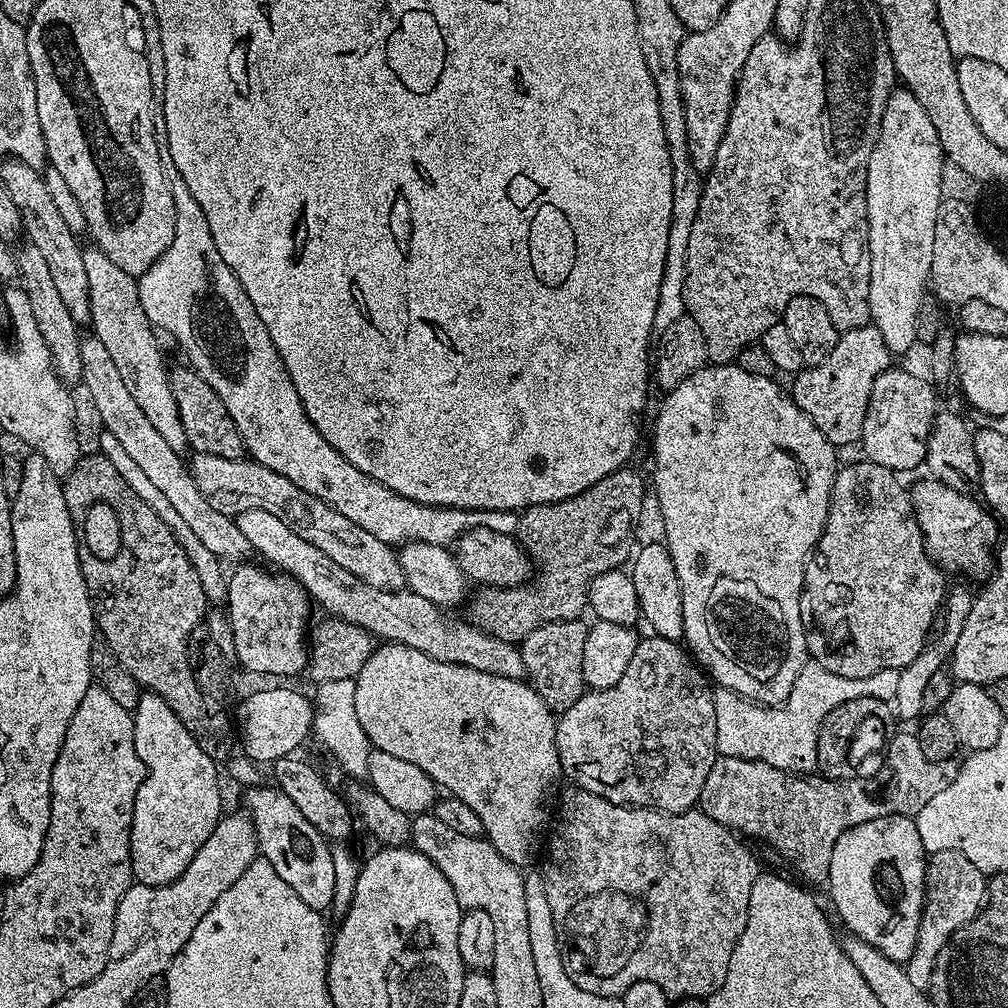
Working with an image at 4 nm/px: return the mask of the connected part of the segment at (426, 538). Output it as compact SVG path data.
M173 175L171 182L176 211L174 238L166 251L156 259L154 266L150 266L150 270L146 270L138 278L140 301L144 306L144 313L147 314L153 326L157 329L165 328L186 351L192 352L196 348L197 362L195 363L203 369L204 381L216 391L218 398L222 398L230 418L234 418L234 426L238 426L238 434L242 434L247 455L262 466L272 468L278 474L290 478L290 482L294 482L302 490L322 498L342 514L346 514L350 522L358 522L362 530L370 530L374 538L393 546L400 546L414 540L448 546L472 528L495 526L501 530L515 529L518 516L512 510L493 512L467 508L437 508L431 504L420 504L416 500L406 498L355 468L341 452L334 446L330 446L330 442L326 442L326 438L322 438L314 422L310 422L302 406L302 398L298 398L298 390L294 390L294 382L290 382L290 374L262 318L258 318L254 302L250 302L234 270L230 270L230 266L222 260L222 254L218 254L218 246L214 246L214 238L210 234L210 222L206 222L206 214L202 214L202 206L194 202L181 176Z

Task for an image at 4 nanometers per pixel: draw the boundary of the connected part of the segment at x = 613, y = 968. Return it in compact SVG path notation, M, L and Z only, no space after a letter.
M575 786L565 787L559 793L558 816L559 812L560 821L557 822L556 829L554 824L546 844L548 857L544 860L542 875L546 886L546 899L550 901L550 914L554 914L554 930L560 947L560 957L569 978L590 994L613 998L619 997L630 986L634 986L634 982L643 980L654 982L670 998L681 996L707 998L717 992L726 978L726 970L730 966L730 954L734 954L734 946L742 930L746 930L750 910L750 890L754 890L754 882L762 874L762 868L756 861L755 854L743 844L745 841L731 828L722 826L714 818L699 810L659 812L656 808L634 808L626 804L615 804L598 794L590 794L585 788Z

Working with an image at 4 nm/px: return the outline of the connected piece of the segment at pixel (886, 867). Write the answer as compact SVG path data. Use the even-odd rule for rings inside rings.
M879 816L870 822L855 824L834 842L830 858L830 870L826 881L832 904L840 920L851 935L862 942L870 942L874 950L882 950L886 958L904 964L914 954L914 942L918 938L920 915L924 909L924 870L926 853L922 838L918 838L918 826L911 816Z

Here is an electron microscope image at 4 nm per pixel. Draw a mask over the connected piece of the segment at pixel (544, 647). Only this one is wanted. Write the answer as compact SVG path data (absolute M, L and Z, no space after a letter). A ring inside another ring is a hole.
M577 618L543 624L518 645L522 662L528 671L527 679L542 698L542 702L546 702L546 706L556 714L574 706L574 702L578 702L578 698L586 691L582 674L582 650L586 650L589 625L583 624L584 622L583 619Z

